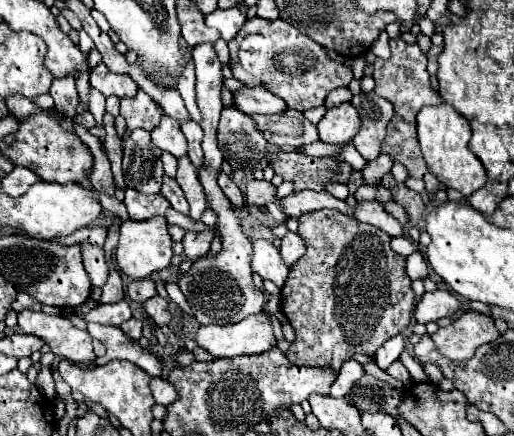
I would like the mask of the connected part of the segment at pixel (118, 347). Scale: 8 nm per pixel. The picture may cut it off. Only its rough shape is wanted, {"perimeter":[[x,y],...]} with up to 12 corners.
{"perimeter":[[88,322],[88,334],[110,360],[128,360],[162,376],[160,358],[134,344],[120,328]]}

